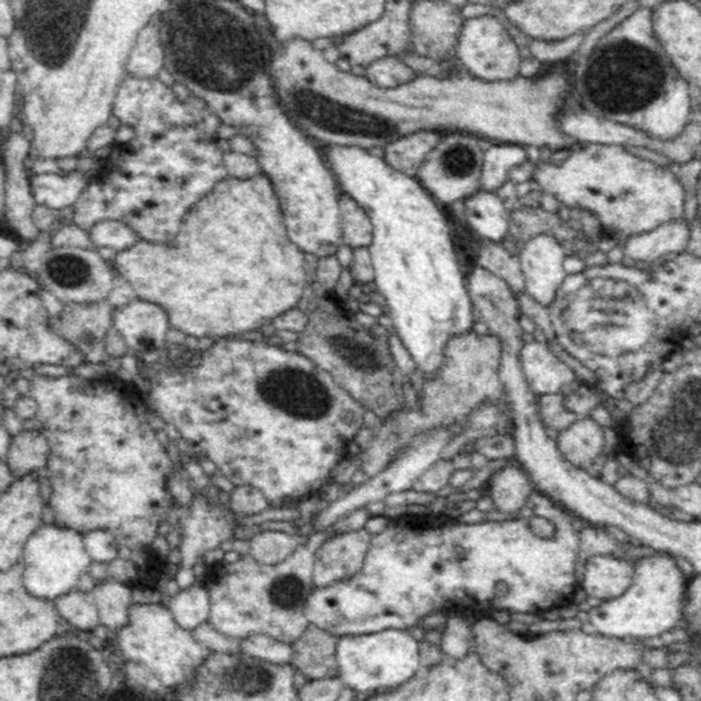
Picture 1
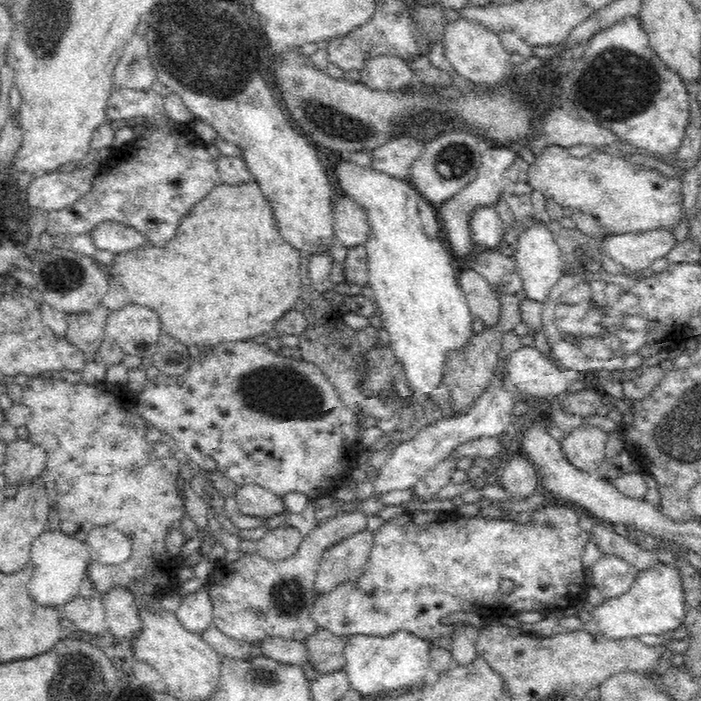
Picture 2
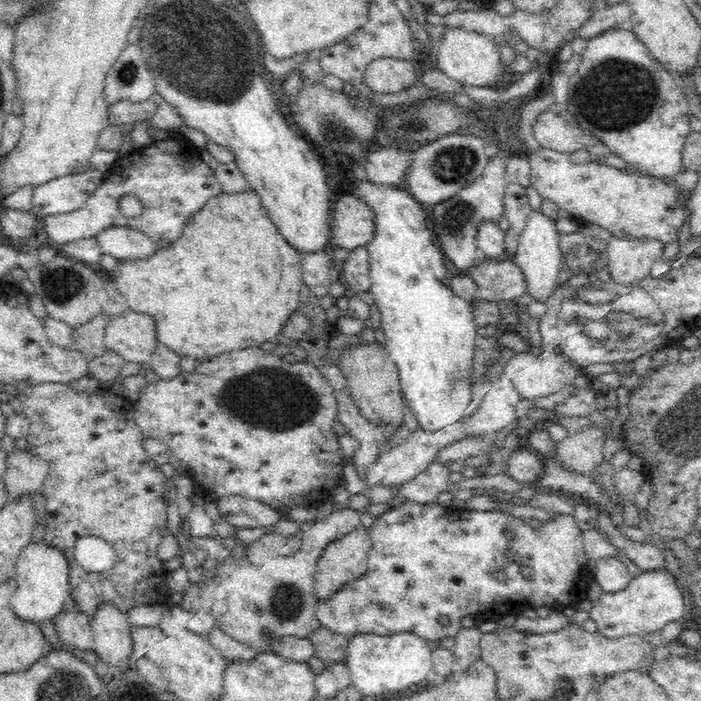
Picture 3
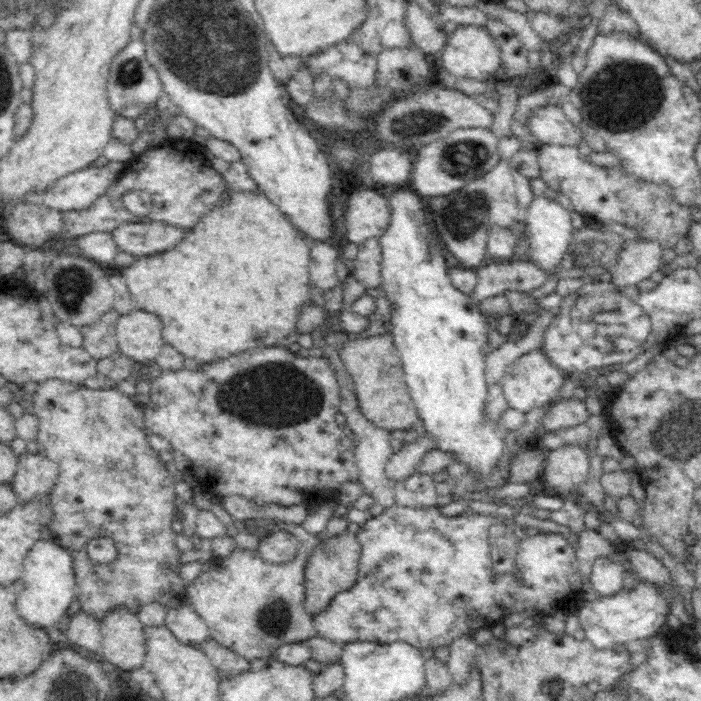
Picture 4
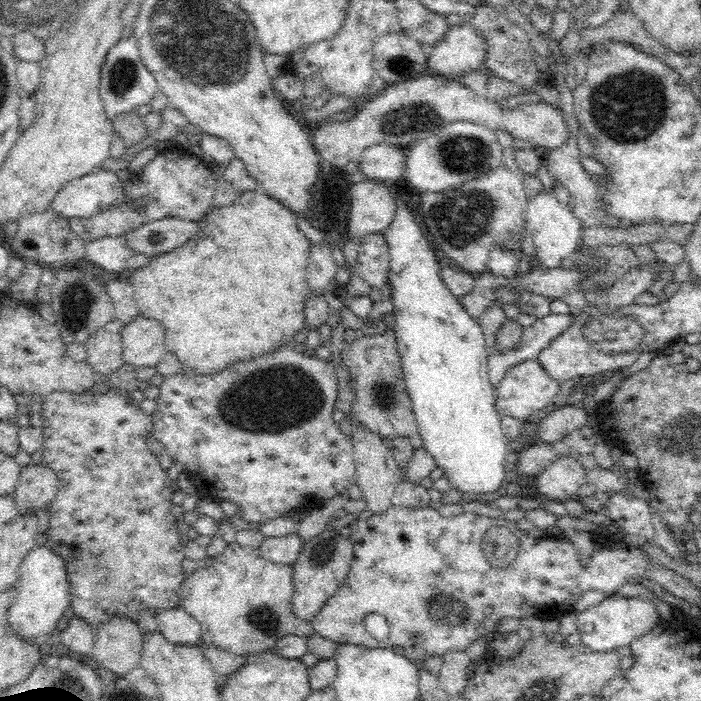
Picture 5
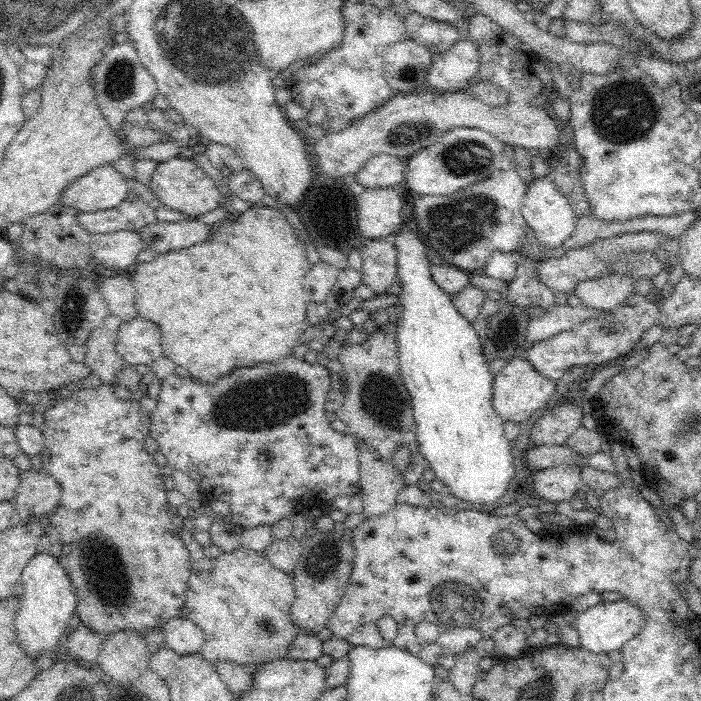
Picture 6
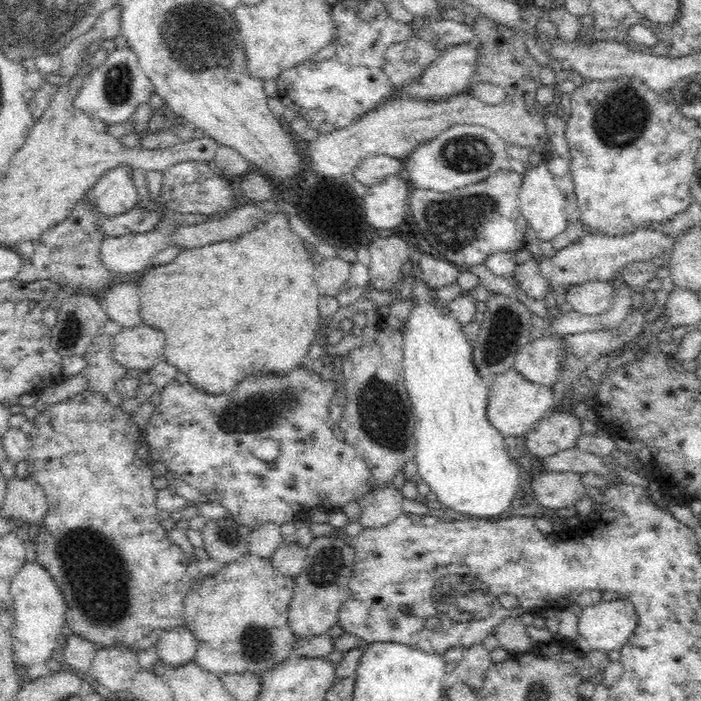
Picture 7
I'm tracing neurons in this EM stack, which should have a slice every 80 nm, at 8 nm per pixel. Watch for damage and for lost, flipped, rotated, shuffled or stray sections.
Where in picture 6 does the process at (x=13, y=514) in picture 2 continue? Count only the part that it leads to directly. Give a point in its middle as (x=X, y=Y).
(x=4, y=559)

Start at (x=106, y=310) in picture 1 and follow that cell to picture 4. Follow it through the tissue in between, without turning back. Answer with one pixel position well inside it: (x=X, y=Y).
(x=99, y=340)

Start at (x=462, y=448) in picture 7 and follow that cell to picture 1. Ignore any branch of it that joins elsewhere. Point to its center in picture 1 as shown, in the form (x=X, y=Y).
(x=414, y=265)

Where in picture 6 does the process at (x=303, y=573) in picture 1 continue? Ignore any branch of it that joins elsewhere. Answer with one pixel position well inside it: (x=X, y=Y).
(x=244, y=606)

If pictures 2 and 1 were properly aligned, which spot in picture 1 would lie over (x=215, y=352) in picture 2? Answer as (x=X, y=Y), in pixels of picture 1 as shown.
(x=221, y=350)

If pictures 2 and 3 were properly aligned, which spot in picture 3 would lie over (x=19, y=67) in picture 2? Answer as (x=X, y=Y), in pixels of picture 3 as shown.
(x=17, y=71)

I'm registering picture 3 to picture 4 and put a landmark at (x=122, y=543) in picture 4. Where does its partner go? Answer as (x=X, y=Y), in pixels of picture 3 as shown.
(x=114, y=549)

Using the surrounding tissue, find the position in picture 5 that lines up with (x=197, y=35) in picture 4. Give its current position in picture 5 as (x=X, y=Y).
(x=192, y=30)

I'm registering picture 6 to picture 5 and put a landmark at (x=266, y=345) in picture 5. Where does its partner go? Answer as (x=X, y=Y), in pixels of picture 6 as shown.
(x=262, y=347)

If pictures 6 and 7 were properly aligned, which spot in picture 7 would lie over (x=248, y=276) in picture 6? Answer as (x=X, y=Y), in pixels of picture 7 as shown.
(x=259, y=273)

